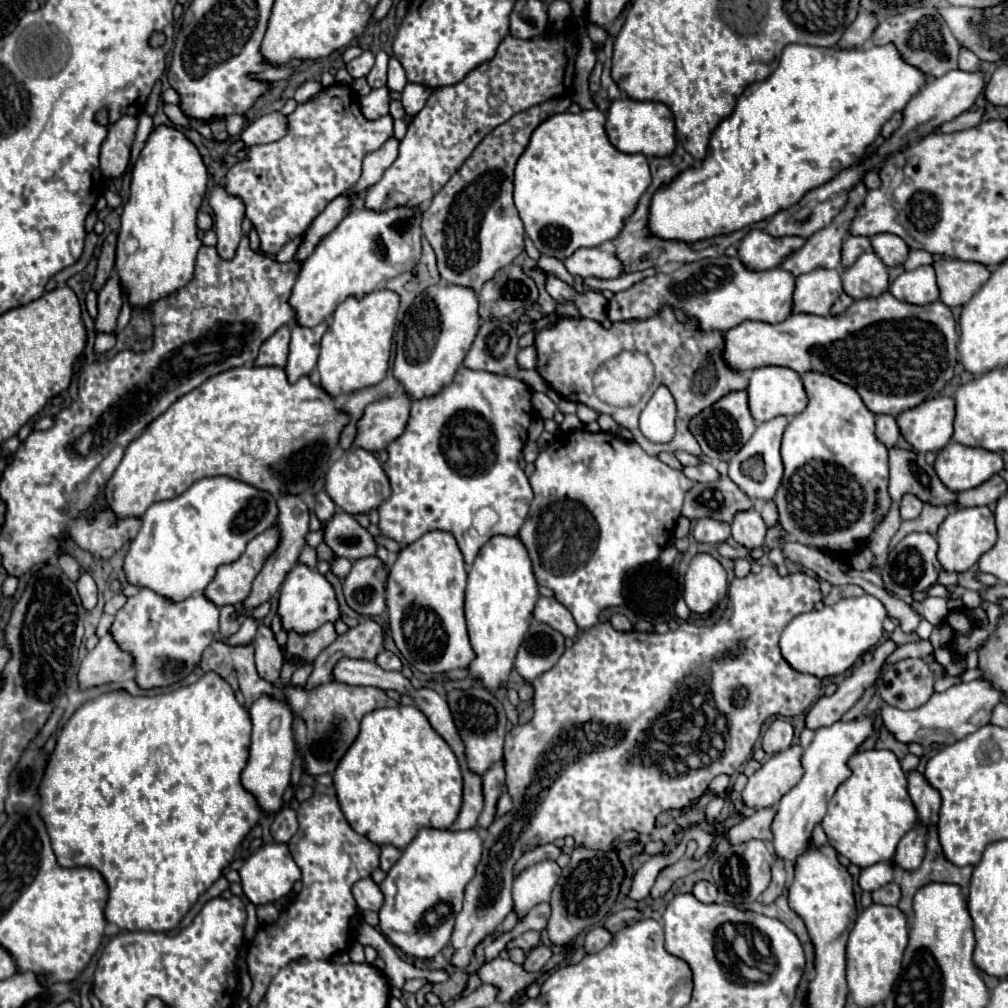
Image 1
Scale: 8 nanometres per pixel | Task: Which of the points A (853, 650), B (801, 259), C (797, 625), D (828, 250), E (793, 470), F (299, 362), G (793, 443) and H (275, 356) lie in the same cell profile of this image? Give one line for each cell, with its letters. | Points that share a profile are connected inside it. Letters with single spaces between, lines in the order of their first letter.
A C
B D
E G
F
H

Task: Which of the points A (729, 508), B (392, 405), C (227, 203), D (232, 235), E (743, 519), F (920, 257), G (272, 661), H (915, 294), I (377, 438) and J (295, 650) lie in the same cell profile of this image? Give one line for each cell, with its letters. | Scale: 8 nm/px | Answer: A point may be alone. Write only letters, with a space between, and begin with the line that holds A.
A
B I
C D
E
F
G
H
J

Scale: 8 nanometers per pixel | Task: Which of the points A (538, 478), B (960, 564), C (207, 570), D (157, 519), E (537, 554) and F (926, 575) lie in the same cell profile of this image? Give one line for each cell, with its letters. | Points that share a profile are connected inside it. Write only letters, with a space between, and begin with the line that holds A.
A E
B
C D
F

